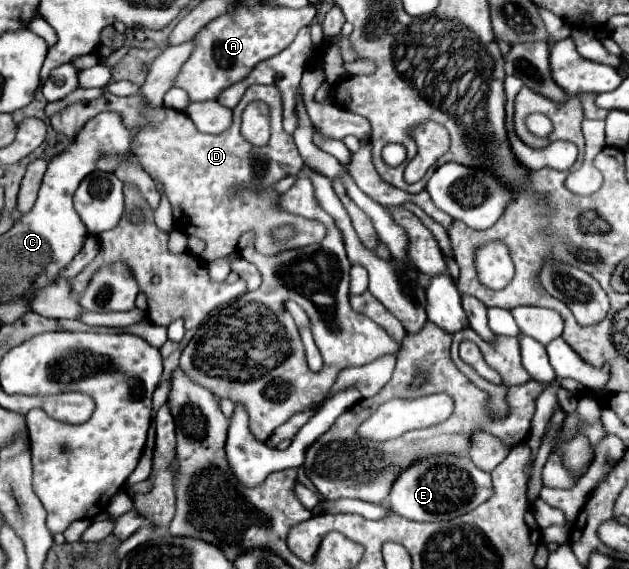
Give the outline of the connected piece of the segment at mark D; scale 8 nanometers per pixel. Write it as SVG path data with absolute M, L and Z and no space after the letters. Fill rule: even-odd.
M249 86L241 102L233 108L231 128L221 134L199 132L187 114L177 112L173 108L163 106L157 110L149 110L149 108L143 108L143 100L139 100L139 96L119 98L107 90L91 102L75 102L75 104L69 104L65 110L53 114L51 126L69 138L75 138L75 134L83 128L87 120L91 120L93 116L105 110L119 112L129 128L131 126L139 128L139 132L135 134L135 144L131 146L129 154L137 156L141 166L153 178L161 180L173 208L175 226L177 224L193 226L193 228L181 228L181 230L187 236L203 238L207 246L221 246L221 254L219 254L221 258L233 252L233 246L239 242L239 236L247 230L255 230L259 234L271 236L275 228L293 226L295 236L291 236L287 244L295 244L295 246L287 246L287 248L303 248L307 244L319 242L325 236L323 224L315 220L305 220L299 216L259 216L259 212L225 212L225 192L229 192L231 186L245 184L253 190L259 190L259 184L261 184L265 190L271 190L273 182L289 174L299 174L304 166L293 136L283 130L282 98L277 86ZM257 100L269 104L271 140L265 148L249 146L247 140L239 134L241 112L245 110L249 102L257 102Z

